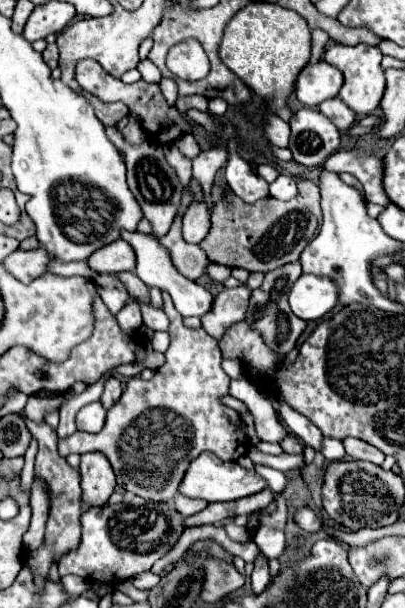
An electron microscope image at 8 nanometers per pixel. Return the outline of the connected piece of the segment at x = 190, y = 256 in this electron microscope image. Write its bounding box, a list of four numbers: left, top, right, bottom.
[160,217,208,281]

